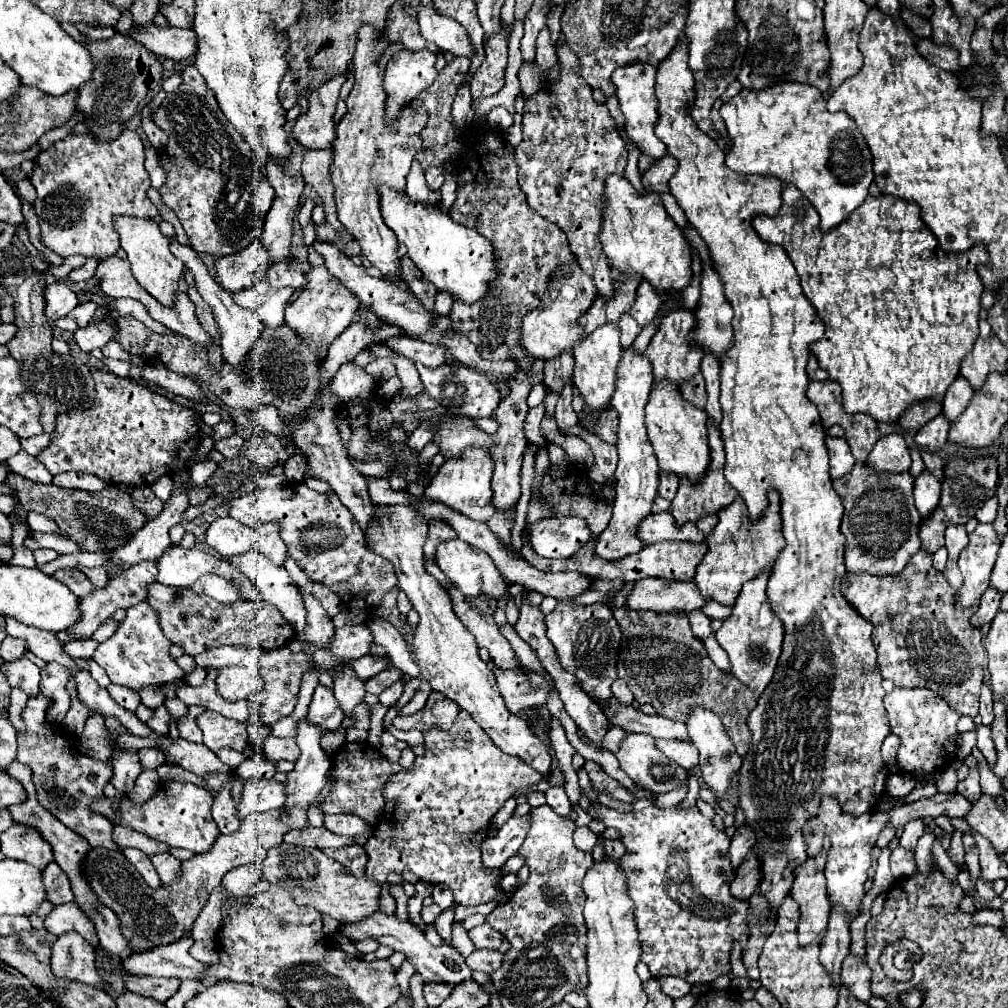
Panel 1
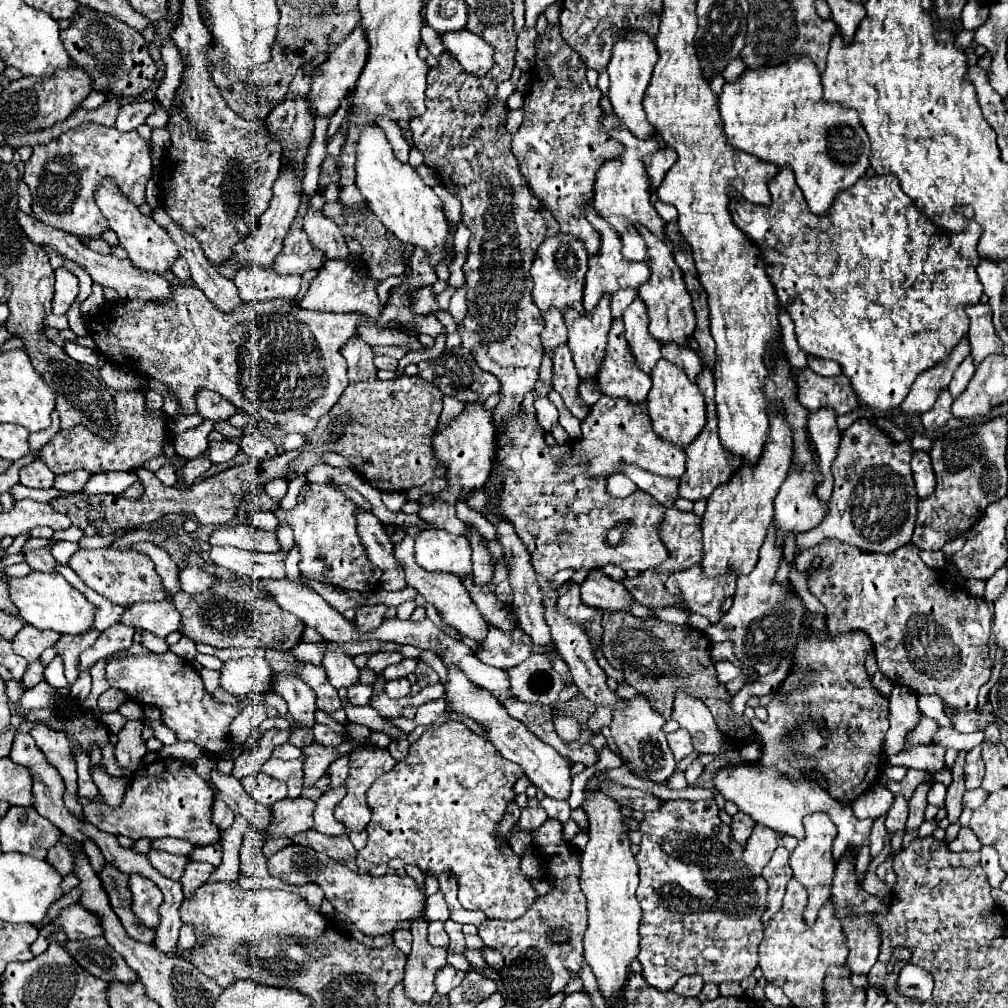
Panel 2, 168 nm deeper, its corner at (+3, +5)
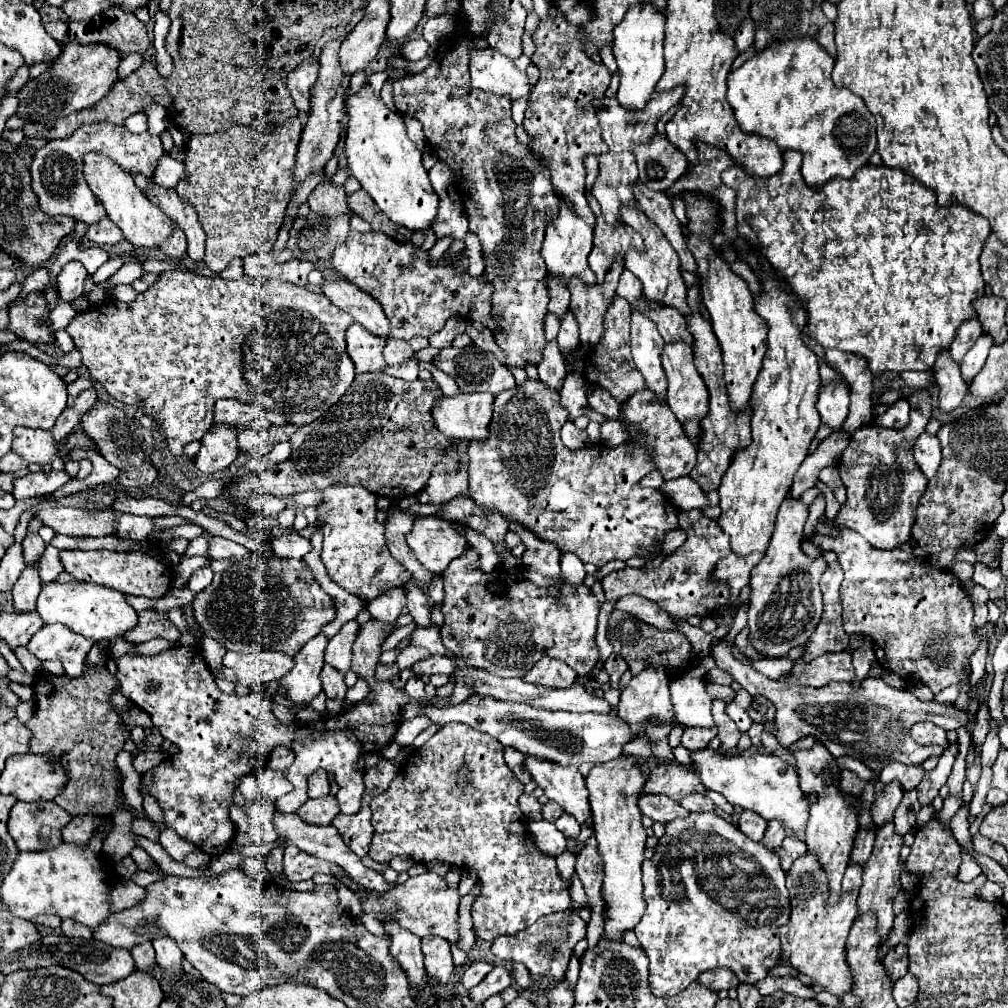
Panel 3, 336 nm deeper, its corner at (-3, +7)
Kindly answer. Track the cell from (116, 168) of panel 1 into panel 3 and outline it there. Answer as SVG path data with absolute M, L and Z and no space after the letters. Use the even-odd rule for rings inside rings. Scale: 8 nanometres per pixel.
M93 122L81 126L69 138L47 142L43 148L35 152L33 164L29 166L33 178L33 192L37 194L39 206L47 216L69 216L75 222L85 222L87 226L97 224L105 216L103 204L91 192L83 176L83 154L87 152L111 156L113 162L117 162L125 172L143 174L145 178L153 178L157 160L163 156L159 136L151 136L149 132L131 134L125 126L115 126L111 122Z

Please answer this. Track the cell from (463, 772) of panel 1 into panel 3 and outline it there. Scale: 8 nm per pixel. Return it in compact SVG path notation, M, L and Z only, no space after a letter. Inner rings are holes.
M459 722L445 724L433 738L413 752L411 760L401 766L389 790L371 800L371 824L375 834L369 846L369 856L375 862L391 862L395 856L409 856L419 864L435 860L475 870L481 886L479 896L471 904L477 936L491 942L501 934L517 934L543 914L569 910L569 884L561 880L555 858L543 854L527 837L523 812L517 802L521 794L523 784L505 764L503 746L499 746L495 738Z

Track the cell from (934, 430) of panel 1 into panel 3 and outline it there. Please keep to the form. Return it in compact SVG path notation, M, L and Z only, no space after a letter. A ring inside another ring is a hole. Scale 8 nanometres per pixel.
M943 352L939 356L939 360L935 362L935 380L939 386L939 410L941 412L953 412L961 400L965 398L965 394L969 392L967 382L961 378L959 366L949 358L949 352Z

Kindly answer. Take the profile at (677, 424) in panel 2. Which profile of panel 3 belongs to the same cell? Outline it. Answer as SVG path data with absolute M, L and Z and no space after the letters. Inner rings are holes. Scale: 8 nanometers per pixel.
M685 342L665 344L661 358L663 358L663 370L667 374L667 382L669 382L669 386L667 386L667 404L675 412L677 420L681 424L685 424L689 420L703 420L707 416L709 394L707 394L707 386L703 386L703 378L695 370L691 346L685 344Z

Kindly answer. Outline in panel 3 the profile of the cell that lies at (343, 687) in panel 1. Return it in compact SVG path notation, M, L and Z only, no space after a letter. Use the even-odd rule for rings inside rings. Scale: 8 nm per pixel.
M357 620L347 622L327 644L325 650L325 664L333 666L335 670L339 670L341 674L351 672L351 662L353 662L353 642L357 638L359 632L359 624Z

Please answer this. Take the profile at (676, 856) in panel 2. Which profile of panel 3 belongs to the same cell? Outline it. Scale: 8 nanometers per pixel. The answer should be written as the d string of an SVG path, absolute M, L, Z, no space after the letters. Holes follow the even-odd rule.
M691 812L687 818L677 818L675 822L665 824L665 834L659 838L659 844L655 846L653 858L643 862L643 886L645 886L643 894L645 894L647 910L633 932L637 934L645 954L649 958L649 986L651 986L651 992L655 996L663 996L663 998L675 996L675 994L683 992L691 982L695 982L695 978L701 972L713 970L713 968L729 968L731 972L735 972L735 976L741 982L755 984L767 976L767 970L771 966L777 964L777 956L781 952L777 926L781 926L789 920L789 890L785 886L785 872L779 866L779 858L775 852L767 850L761 842L753 842L751 838L747 838L737 826L729 824L727 820L717 816L715 812Z

